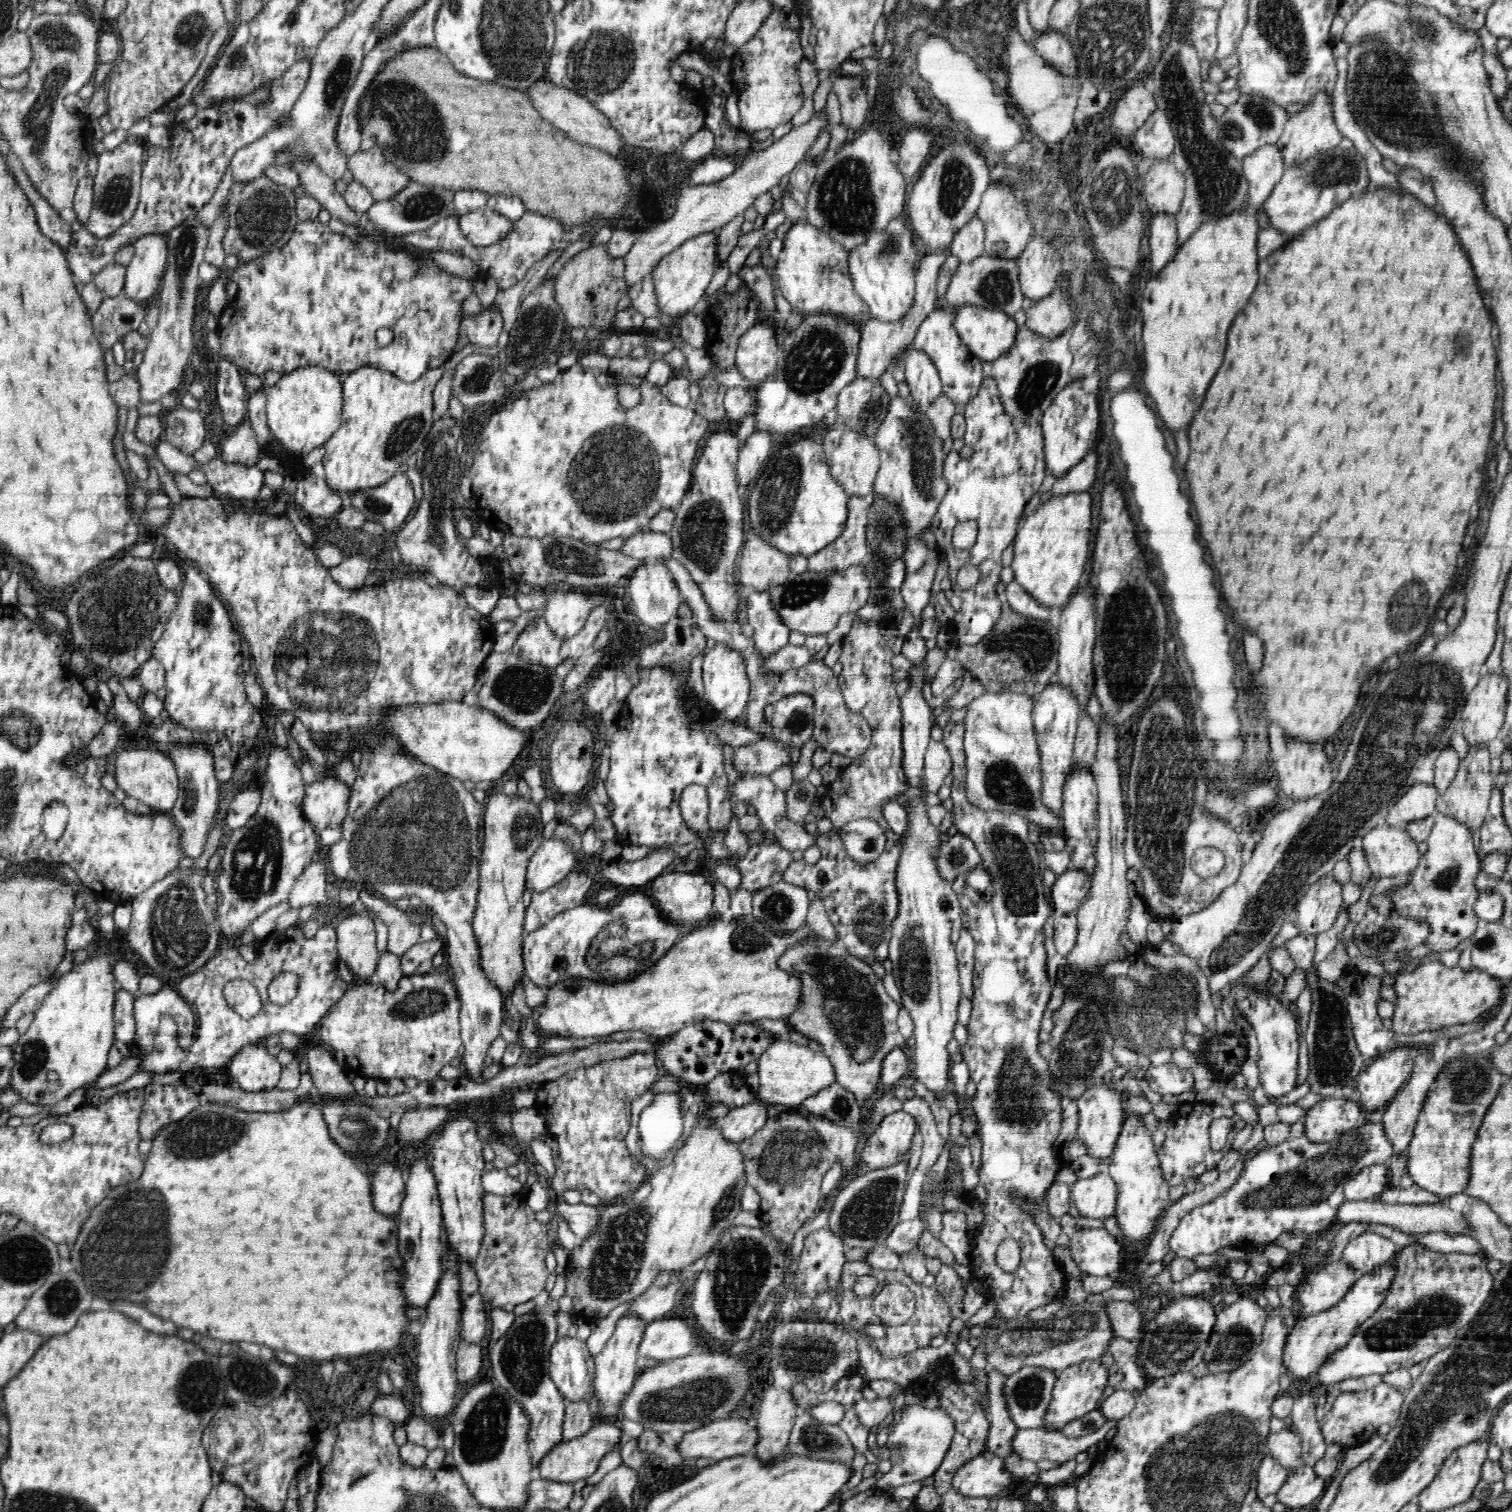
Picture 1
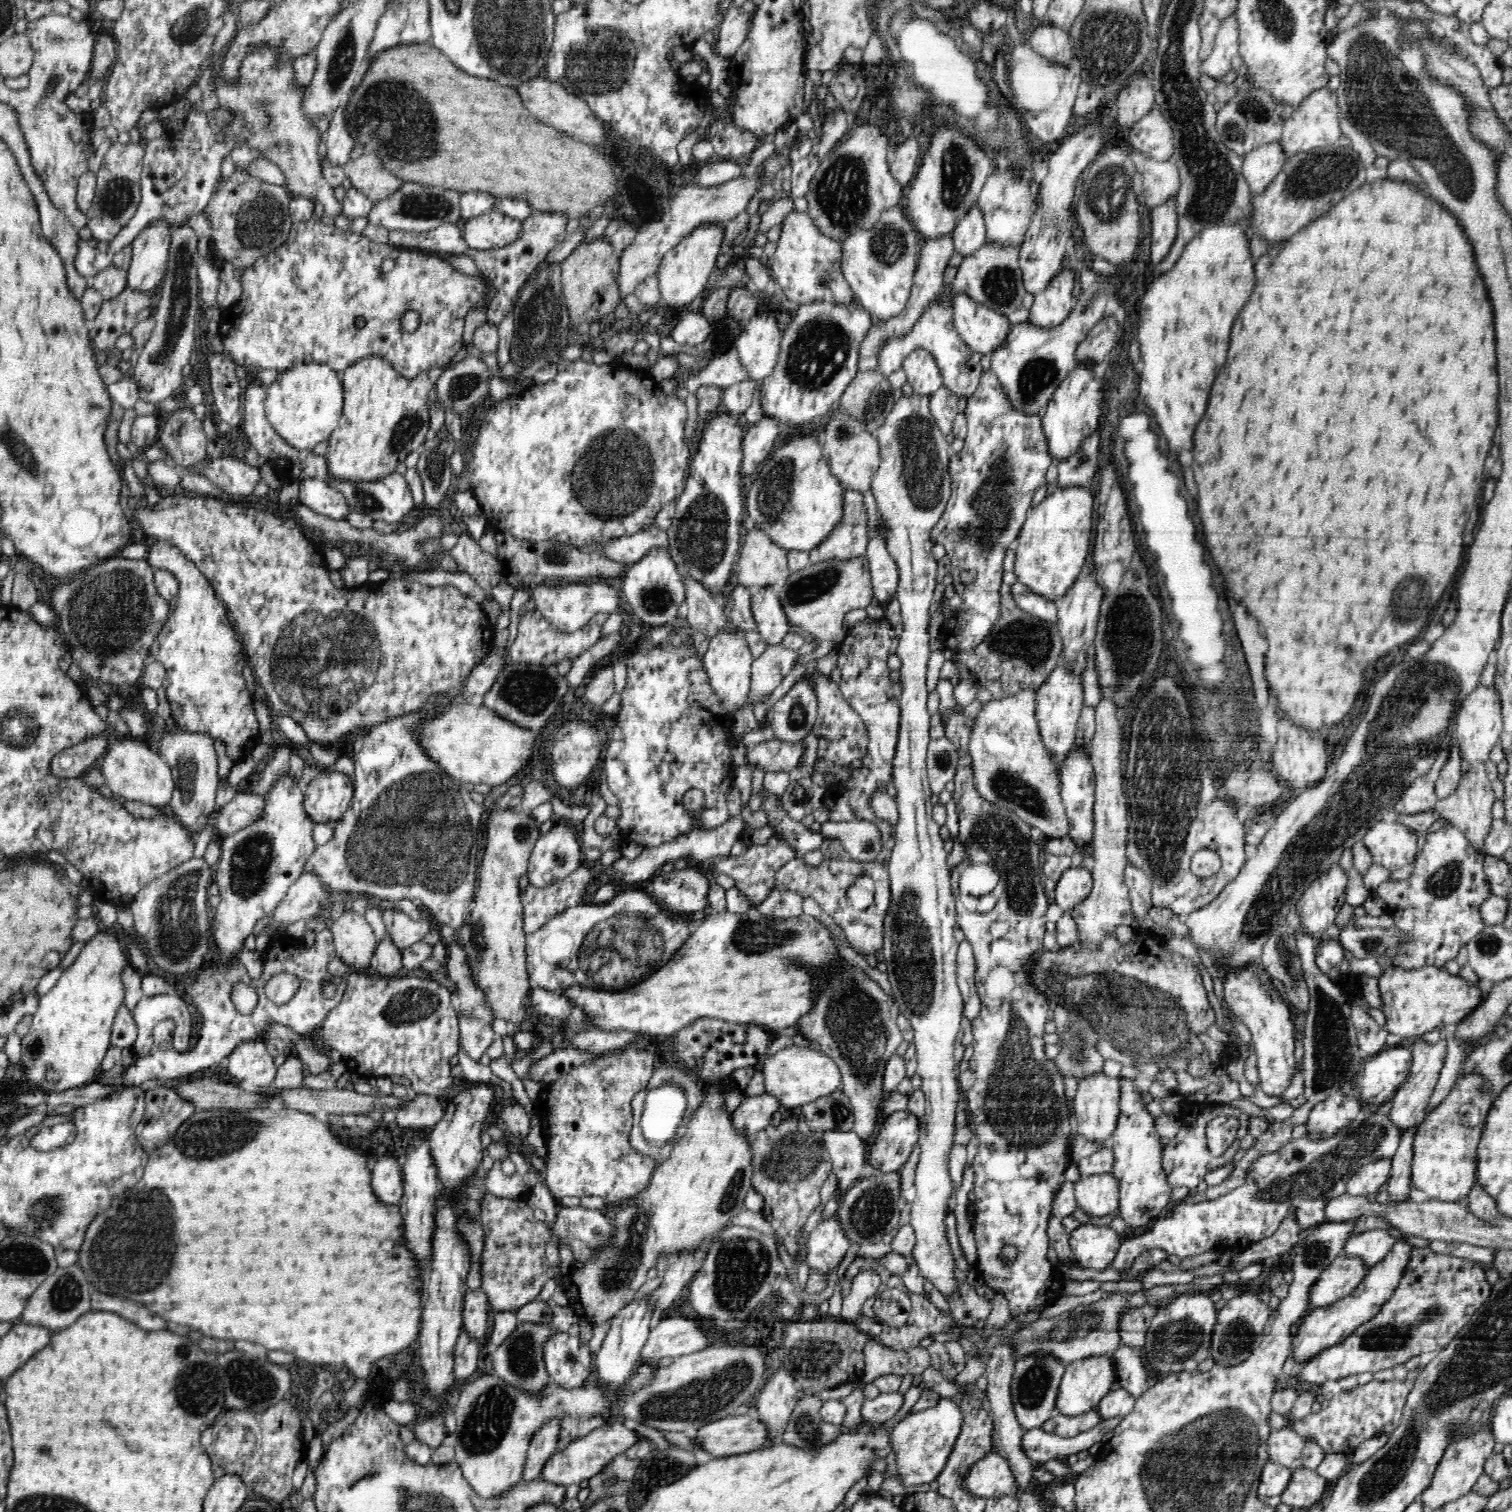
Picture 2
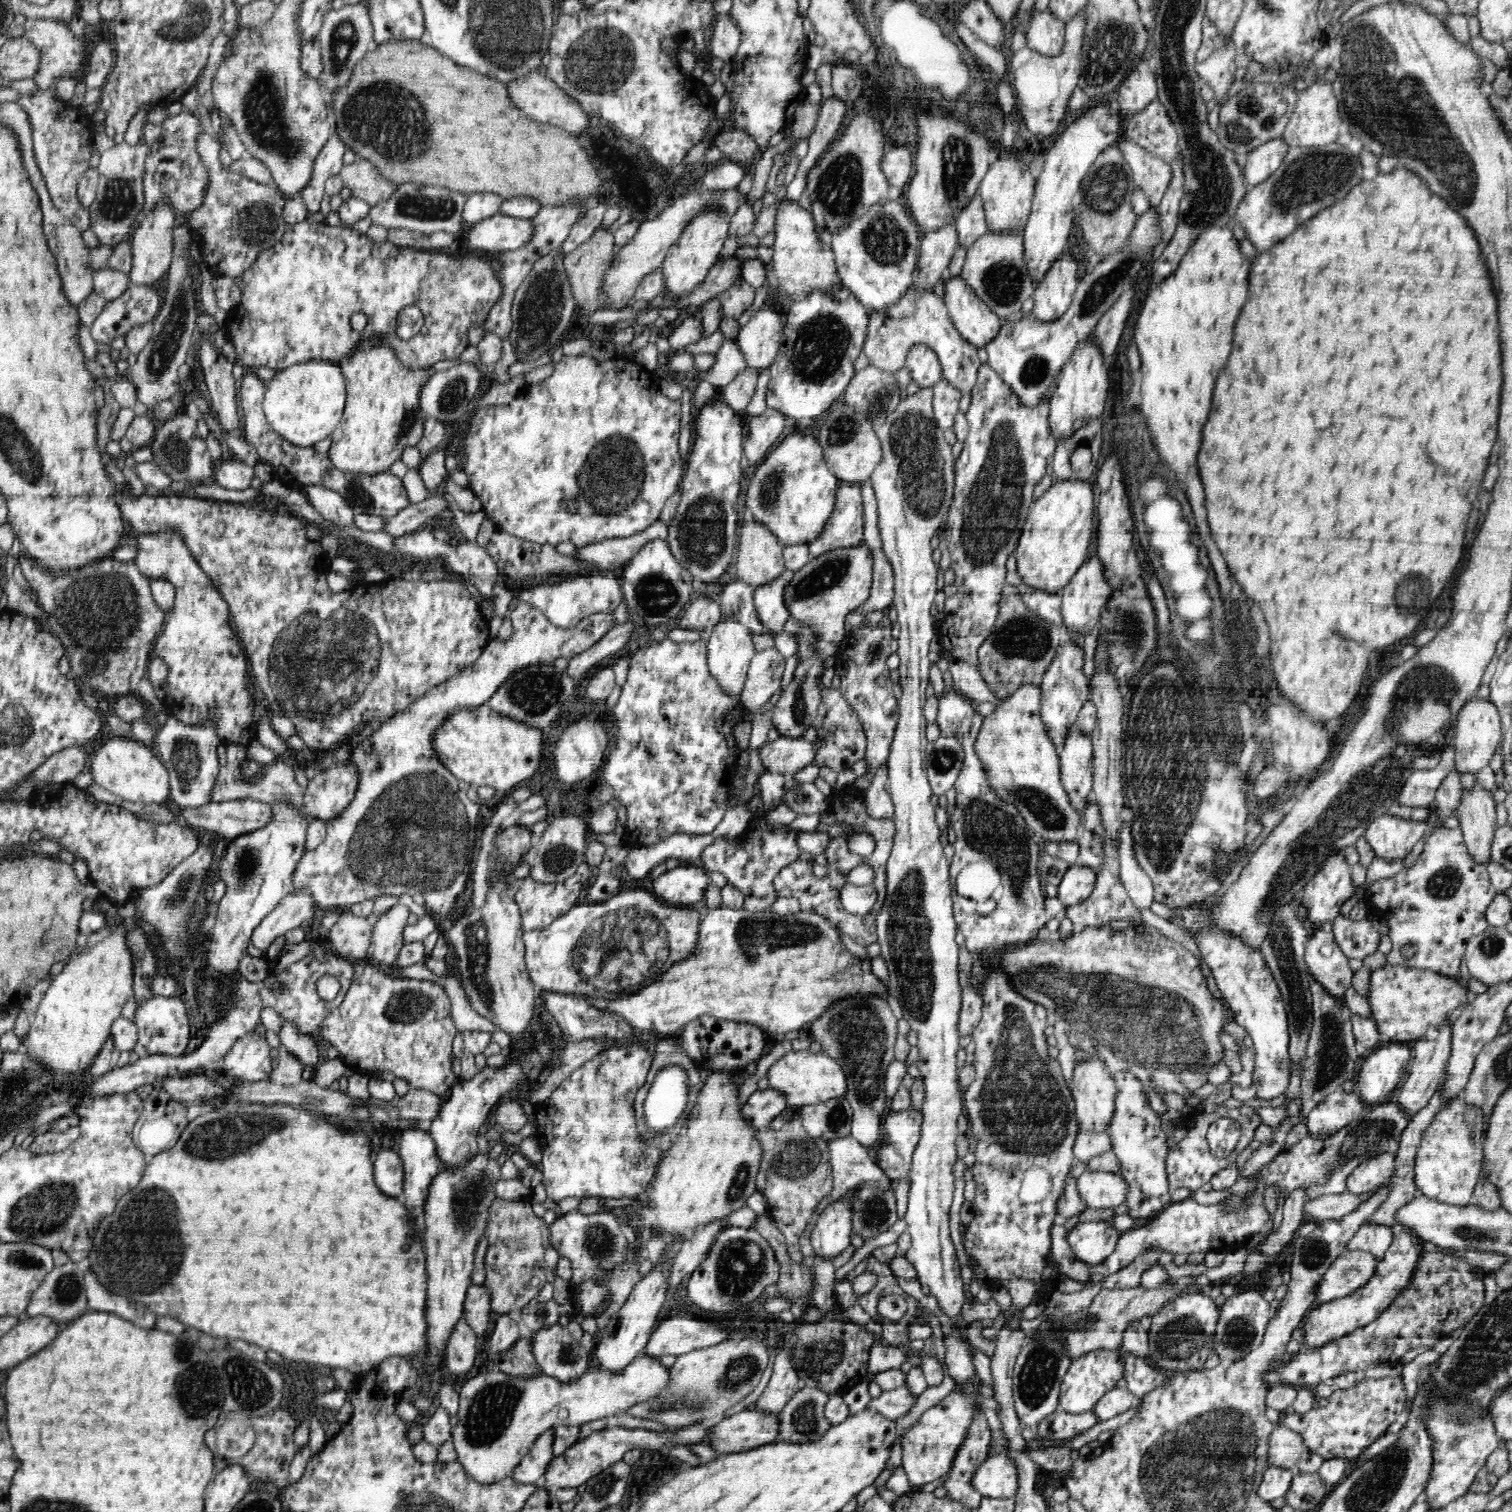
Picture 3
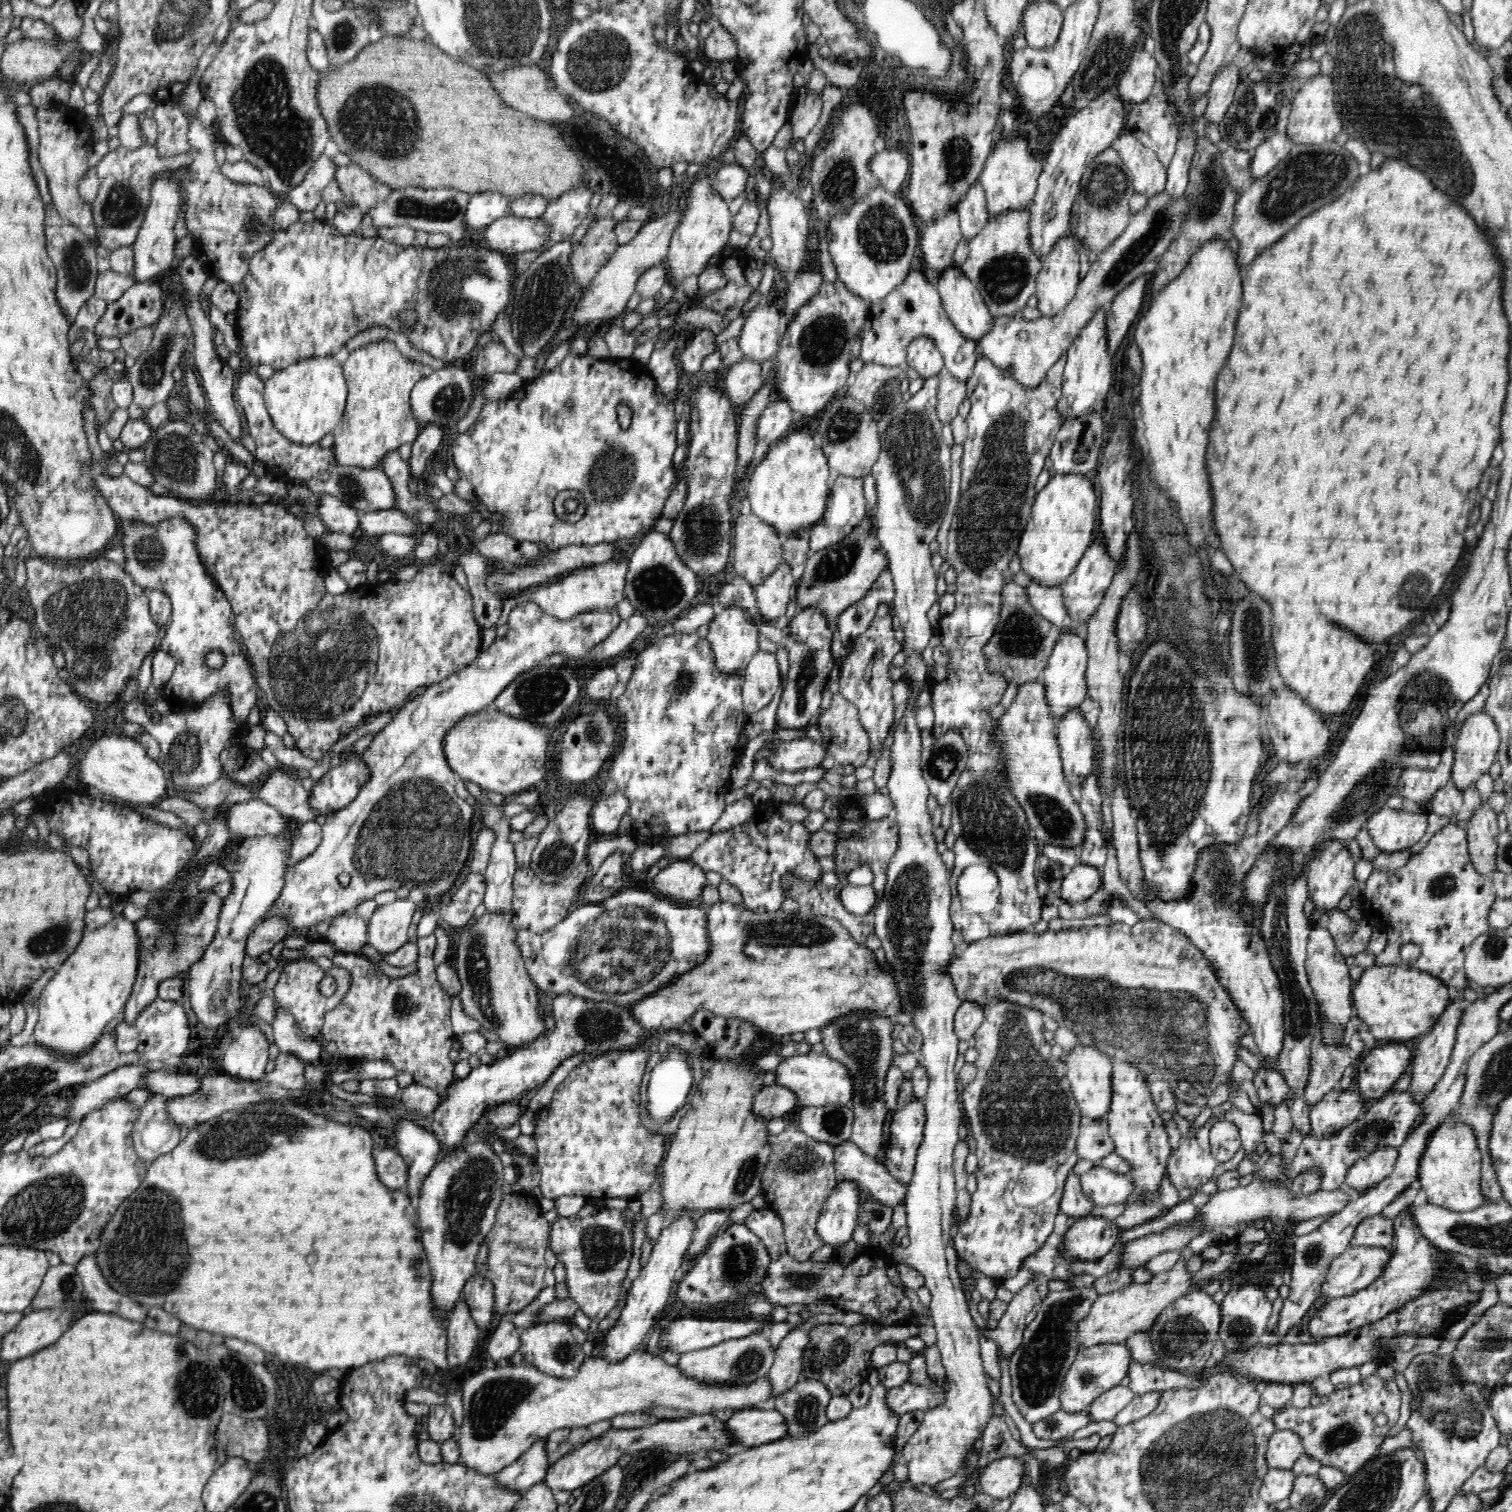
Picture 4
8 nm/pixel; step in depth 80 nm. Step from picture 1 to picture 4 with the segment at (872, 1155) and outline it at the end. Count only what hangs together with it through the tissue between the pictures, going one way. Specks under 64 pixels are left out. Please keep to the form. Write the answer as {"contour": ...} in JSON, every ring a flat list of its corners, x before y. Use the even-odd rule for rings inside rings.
{"contour":[[914,1100,890,1116,890,1140,886,1141,884,1166,898,1181,907,1183,913,1174,916,1152,923,1138,924,1100]]}

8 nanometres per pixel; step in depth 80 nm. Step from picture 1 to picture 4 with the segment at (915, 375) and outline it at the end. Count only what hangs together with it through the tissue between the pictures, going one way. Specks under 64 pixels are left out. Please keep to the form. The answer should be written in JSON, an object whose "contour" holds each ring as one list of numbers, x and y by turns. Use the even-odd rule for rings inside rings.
{"contour":[[924,336,908,345,906,364,918,372,922,381,938,376,945,368,943,354]]}

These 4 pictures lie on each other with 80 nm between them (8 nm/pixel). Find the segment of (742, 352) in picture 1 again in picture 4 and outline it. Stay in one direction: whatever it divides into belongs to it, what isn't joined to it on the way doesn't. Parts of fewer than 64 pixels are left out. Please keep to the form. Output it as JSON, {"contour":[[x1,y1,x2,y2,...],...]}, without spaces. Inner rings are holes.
{"contour":[[766,302,755,306,745,316,737,340,749,361,762,364,777,354,781,340,780,317,778,306]]}

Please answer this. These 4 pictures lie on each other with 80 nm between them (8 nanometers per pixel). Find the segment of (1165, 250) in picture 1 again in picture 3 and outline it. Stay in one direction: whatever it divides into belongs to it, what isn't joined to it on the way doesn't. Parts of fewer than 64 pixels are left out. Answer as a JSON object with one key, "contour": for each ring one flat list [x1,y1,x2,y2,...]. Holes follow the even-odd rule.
{"contour":[[1180,154,1171,162,1172,176,1171,184,1168,185,1161,204,1157,208,1160,213,1160,231,1162,238,1158,246,1153,250,1154,260,1160,258,1162,251,1172,238,1177,227,1179,217,1179,207,1182,194,1184,194,1184,169,1180,164]]}

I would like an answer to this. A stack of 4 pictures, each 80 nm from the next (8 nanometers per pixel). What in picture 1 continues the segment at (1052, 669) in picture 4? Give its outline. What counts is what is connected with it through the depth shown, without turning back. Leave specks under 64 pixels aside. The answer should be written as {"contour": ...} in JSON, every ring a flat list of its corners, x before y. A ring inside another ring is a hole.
{"contour":[[1056,677,1033,703,1034,734,1040,749,1040,796,1044,805,1052,811,1052,815,1056,813,1056,816,1060,817,1063,786,1067,782,1067,772,1073,763,1073,744,1077,733,1080,705,1076,704,1076,697,1072,697,1069,690,1066,690]]}

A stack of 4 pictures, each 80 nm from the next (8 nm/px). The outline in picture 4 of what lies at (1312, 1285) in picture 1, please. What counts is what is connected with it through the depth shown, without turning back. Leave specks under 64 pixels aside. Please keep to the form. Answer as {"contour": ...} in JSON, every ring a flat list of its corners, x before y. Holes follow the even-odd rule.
{"contour":[[1352,1246,1335,1258,1322,1284,1322,1294,1330,1299,1354,1294,1372,1283,1388,1263,1389,1247]]}

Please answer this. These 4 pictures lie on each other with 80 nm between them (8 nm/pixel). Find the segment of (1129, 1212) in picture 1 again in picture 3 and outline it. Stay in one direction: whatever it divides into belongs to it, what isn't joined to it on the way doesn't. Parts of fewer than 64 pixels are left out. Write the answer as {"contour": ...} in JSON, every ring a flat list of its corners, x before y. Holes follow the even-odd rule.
{"contour":[[1128,1068,1113,1074,1117,1093,1115,1109,1112,1115,1109,1135,1112,1149,1120,1161,1119,1173,1128,1185,1124,1199,1128,1204,1130,1215,1134,1218,1150,1218,1156,1212,1162,1212,1172,1202,1172,1190,1166,1173,1166,1156,1168,1156,1167,1136,1164,1133,1165,1119,1150,1107,1150,1101,1144,1091,1144,1085]]}

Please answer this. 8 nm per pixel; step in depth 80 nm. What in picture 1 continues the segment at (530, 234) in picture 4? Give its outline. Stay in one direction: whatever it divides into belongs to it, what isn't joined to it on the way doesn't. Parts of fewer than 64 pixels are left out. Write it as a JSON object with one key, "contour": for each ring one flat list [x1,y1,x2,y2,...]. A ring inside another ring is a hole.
{"contour":[[480,206,476,211,458,215,457,221,464,236,476,246,490,246,500,242,512,230,512,220,497,214,489,206]]}

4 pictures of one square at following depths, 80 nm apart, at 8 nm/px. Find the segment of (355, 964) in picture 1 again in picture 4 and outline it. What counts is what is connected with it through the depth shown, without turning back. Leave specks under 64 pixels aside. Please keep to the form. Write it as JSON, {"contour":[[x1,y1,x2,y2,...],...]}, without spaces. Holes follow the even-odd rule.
{"contour":[[353,910,336,916,329,923,330,928,322,939,337,952,360,955,360,950,364,950,367,945,366,920,360,918]]}

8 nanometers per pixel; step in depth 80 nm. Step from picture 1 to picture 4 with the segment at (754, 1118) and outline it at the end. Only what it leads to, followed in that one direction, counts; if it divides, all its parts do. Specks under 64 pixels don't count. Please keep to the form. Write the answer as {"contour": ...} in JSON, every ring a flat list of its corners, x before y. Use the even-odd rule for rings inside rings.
{"contour":[[778,1084,763,1086,752,1100,752,1113,769,1122,772,1118,784,1116,797,1105,796,1096]]}

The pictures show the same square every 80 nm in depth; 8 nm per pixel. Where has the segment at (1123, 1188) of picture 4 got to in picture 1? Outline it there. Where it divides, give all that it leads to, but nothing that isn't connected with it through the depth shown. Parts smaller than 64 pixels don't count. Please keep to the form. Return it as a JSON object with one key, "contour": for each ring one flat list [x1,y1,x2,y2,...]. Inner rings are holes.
{"contour":[[1108,1170,1092,1178,1076,1179,1069,1187,1080,1217,1099,1218,1104,1221,1115,1216,1117,1188]]}

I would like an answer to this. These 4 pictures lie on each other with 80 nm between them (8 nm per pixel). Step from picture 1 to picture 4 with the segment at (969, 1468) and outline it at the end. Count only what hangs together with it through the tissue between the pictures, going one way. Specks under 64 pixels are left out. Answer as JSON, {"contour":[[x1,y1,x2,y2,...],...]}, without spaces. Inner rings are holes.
{"contour":[[1004,1457,982,1467,977,1475,977,1486,992,1498,1012,1498,1021,1484,1025,1465,1019,1457]]}

